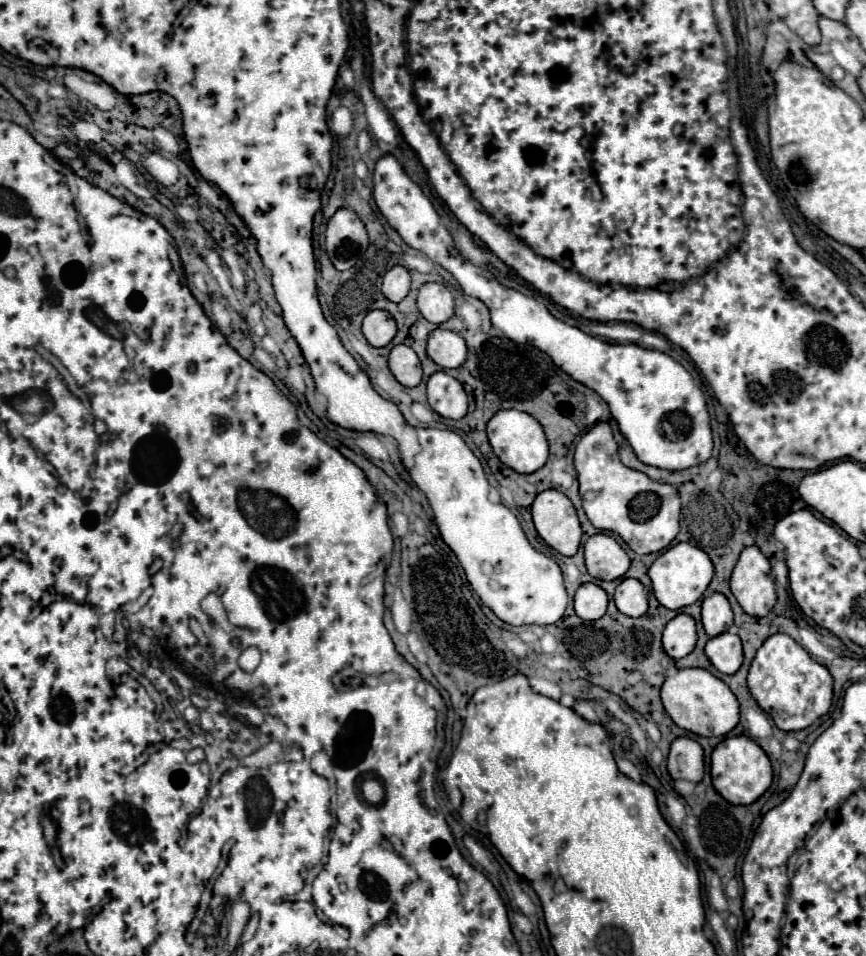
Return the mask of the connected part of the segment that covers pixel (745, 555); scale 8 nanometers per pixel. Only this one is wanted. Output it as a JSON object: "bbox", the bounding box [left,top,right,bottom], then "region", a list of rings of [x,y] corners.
{"bbox":[729,546,777,616],"region":[[[757,546],[741,552],[729,584],[739,606],[749,616],[767,616],[777,602],[769,560],[759,552]]]}

